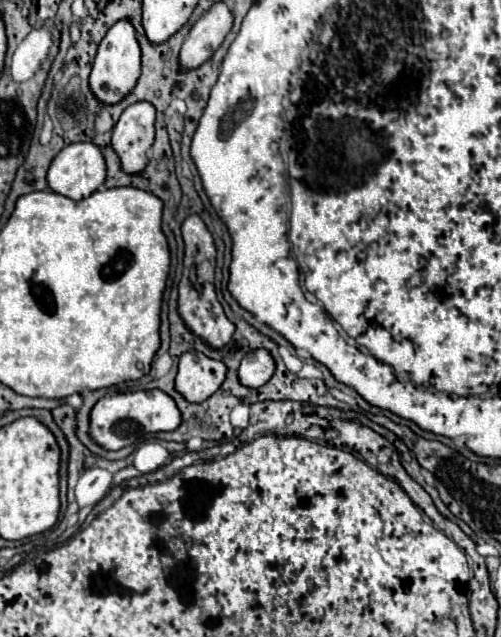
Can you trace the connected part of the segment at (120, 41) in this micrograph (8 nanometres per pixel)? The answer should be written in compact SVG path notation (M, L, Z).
M121 19L103 37L95 63L93 63L93 69L91 69L89 83L99 101L119 103L127 93L131 93L139 75L141 75L141 47L139 47L137 35L135 35L129 19Z

